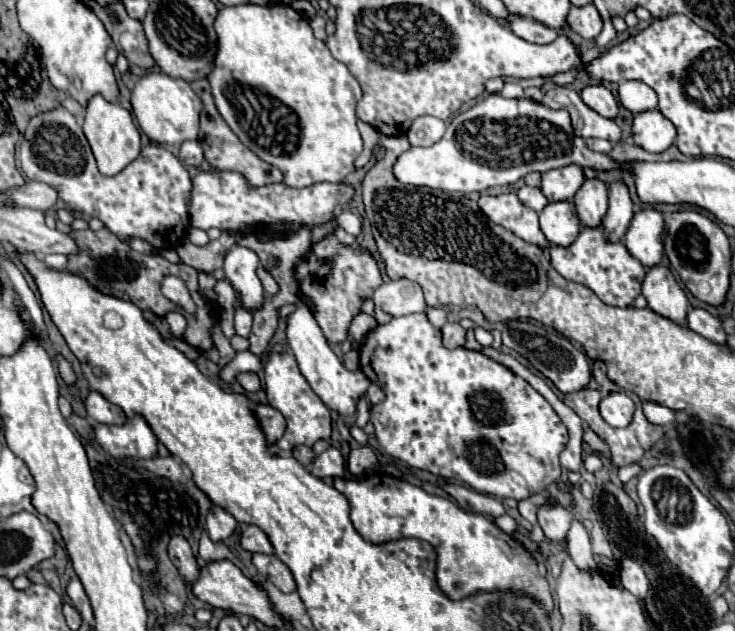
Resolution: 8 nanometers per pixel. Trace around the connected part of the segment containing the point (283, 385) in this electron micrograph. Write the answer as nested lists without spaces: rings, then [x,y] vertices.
[[[269,352],[269,358],[263,366],[265,370],[265,394],[267,404],[275,410],[279,410],[285,418],[287,430],[285,436],[277,442],[281,450],[291,450],[293,446],[305,444],[313,446],[317,440],[329,440],[331,436],[331,414],[329,408],[315,396],[315,392],[309,388],[305,378],[301,376],[297,368],[297,360],[291,352]]]

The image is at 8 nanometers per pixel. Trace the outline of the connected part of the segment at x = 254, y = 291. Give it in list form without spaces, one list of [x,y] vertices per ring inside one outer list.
[[[233,246],[233,250],[227,252],[223,266],[229,284],[239,294],[241,306],[249,312],[253,312],[253,308],[261,308],[261,300],[265,300],[265,290],[255,274],[257,262],[259,258],[255,252],[243,246]]]

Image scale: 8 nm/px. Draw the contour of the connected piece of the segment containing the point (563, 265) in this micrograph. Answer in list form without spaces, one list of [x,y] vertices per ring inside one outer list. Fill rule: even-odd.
[[[583,228],[577,240],[569,248],[551,246],[551,264],[567,280],[591,288],[609,306],[631,306],[631,302],[641,294],[641,284],[645,278],[645,268],[627,252],[627,248],[617,242],[605,242],[603,228]]]

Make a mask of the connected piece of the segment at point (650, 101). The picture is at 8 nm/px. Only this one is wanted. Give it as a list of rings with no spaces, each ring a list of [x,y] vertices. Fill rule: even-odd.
[[[623,82],[619,84],[617,94],[619,94],[619,102],[631,114],[639,114],[639,112],[657,108],[657,94],[653,92],[653,88],[649,88],[643,82]]]

